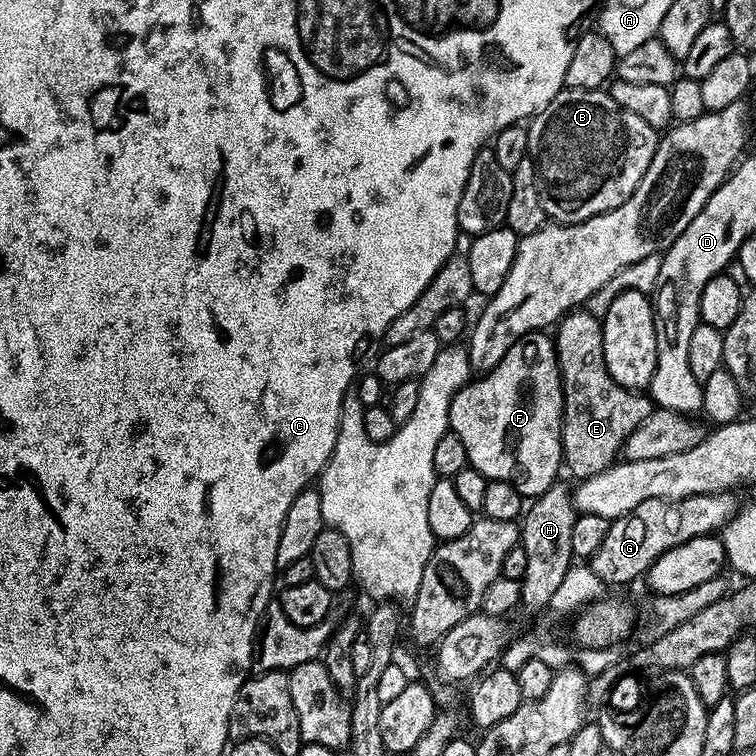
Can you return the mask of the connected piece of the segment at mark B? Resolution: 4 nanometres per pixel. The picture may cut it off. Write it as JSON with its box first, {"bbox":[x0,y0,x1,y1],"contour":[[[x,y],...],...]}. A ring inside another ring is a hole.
{"bbox":[528,88,658,224],"contour":[[[591,88],[560,89],[560,93],[541,112],[531,117],[528,129],[528,155],[536,165],[540,197],[545,217],[557,224],[581,224],[603,212],[622,206],[634,194],[656,153],[658,132],[638,114],[622,110],[607,91]]]}

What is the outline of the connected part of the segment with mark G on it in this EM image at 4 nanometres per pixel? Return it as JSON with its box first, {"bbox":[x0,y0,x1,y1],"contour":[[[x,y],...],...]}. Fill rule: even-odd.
{"bbox":[590,490,738,586],"contour":[[[729,490],[677,500],[646,498],[642,506],[634,506],[634,510],[609,523],[602,546],[598,546],[598,550],[594,550],[590,557],[591,570],[604,586],[628,584],[639,576],[641,579],[647,573],[648,567],[666,550],[674,550],[682,546],[682,542],[690,542],[690,538],[719,533],[738,511],[736,494]]]}

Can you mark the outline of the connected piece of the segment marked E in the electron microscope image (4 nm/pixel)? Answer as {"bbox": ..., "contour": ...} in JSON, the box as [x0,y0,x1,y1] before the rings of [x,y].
{"bbox":[554,310,654,481],"contour":[[[573,310],[555,325],[554,343],[556,345],[556,366],[560,369],[562,385],[562,403],[564,406],[564,423],[560,425],[560,450],[562,464],[576,475],[577,481],[588,480],[594,474],[605,472],[617,463],[626,438],[639,426],[651,412],[654,405],[643,391],[623,388],[614,378],[610,378],[602,334],[604,325],[601,317],[591,316],[586,310]]]}

